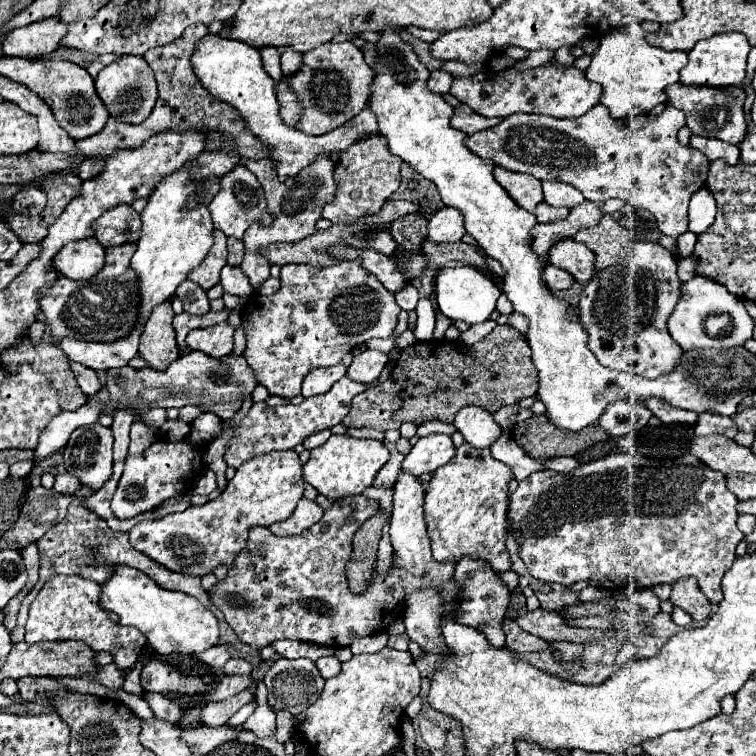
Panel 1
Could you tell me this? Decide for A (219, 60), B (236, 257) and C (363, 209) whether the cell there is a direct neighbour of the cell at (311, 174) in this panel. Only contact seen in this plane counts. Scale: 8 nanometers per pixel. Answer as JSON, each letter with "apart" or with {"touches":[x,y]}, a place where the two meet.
{"A":{"touches":[298,173]},"B":{"touches":[244,252]},"C":{"touches":[335,190]}}

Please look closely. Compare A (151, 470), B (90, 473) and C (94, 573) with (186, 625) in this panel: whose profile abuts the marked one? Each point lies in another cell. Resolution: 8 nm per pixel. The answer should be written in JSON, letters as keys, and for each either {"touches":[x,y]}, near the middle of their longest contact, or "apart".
{"A":"apart","B":"apart","C":{"touches":[109,574]}}

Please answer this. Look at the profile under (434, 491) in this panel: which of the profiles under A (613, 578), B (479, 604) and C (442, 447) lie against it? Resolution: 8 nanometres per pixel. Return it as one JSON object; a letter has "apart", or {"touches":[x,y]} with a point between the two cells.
{"A":{"touches":[508,506]},"B":{"touches":[481,559]},"C":{"touches":[444,463]}}

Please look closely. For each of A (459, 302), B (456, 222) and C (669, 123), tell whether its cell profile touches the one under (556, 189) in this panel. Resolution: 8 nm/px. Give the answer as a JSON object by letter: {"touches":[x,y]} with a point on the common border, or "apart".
{"A":"apart","B":"apart","C":{"touches":[568,184]}}

